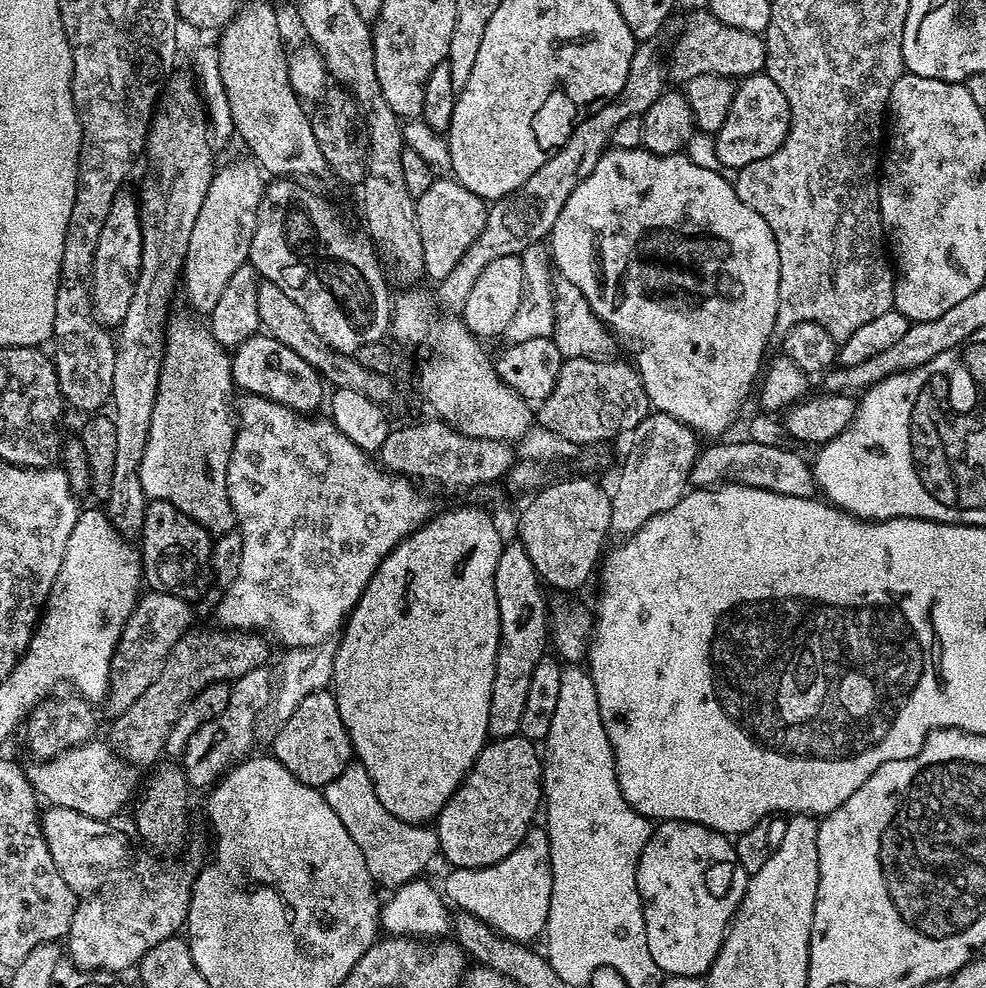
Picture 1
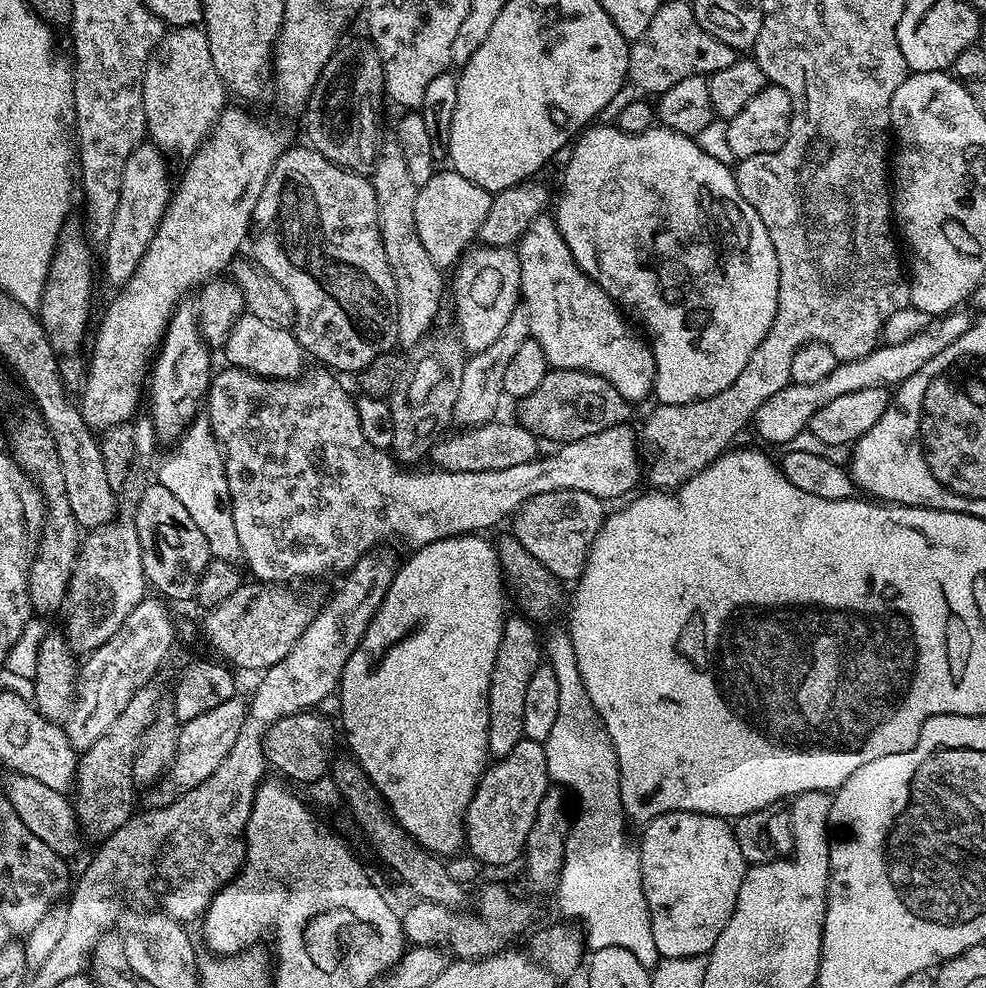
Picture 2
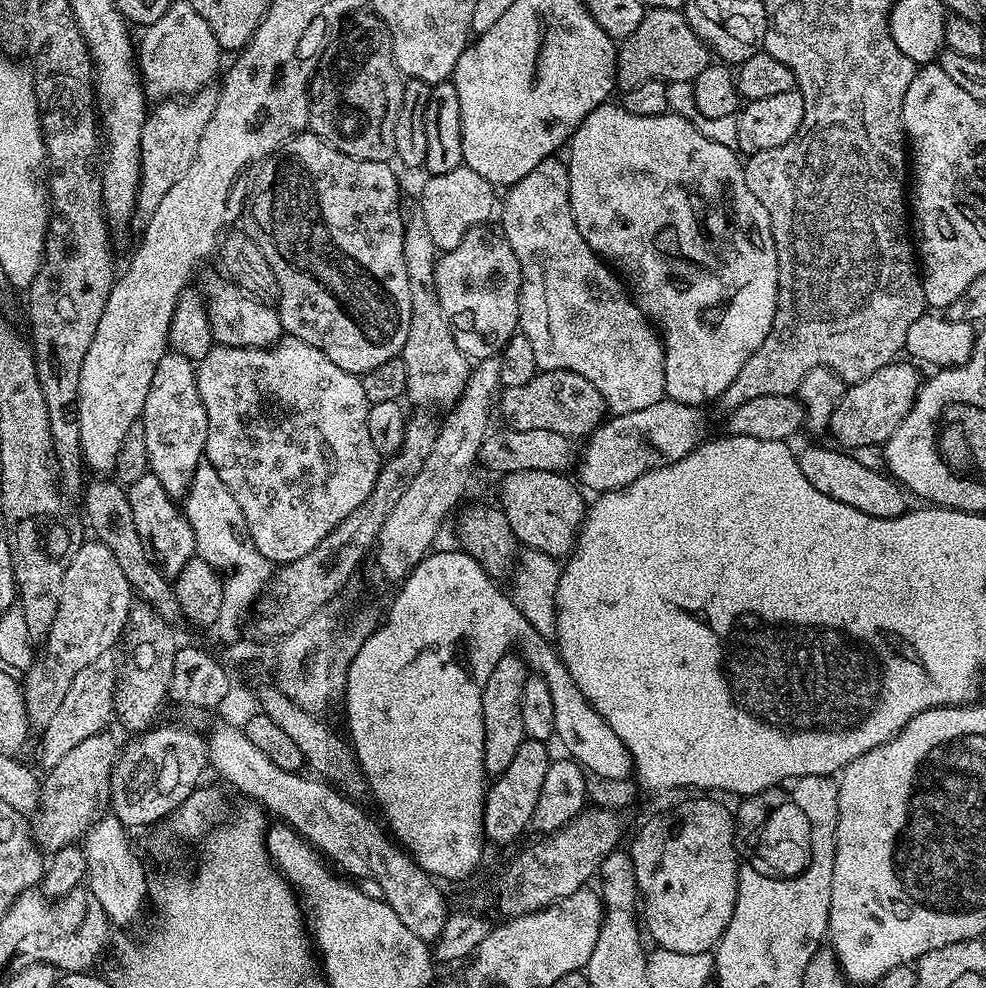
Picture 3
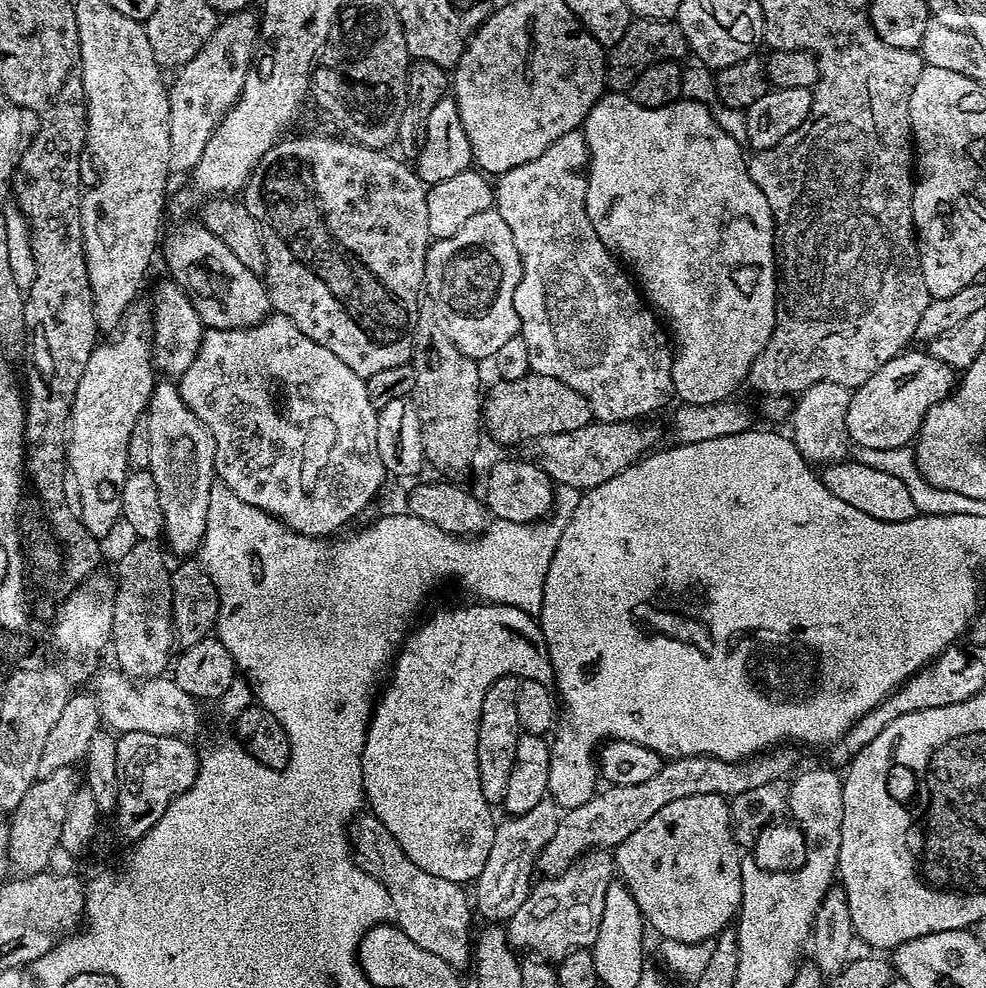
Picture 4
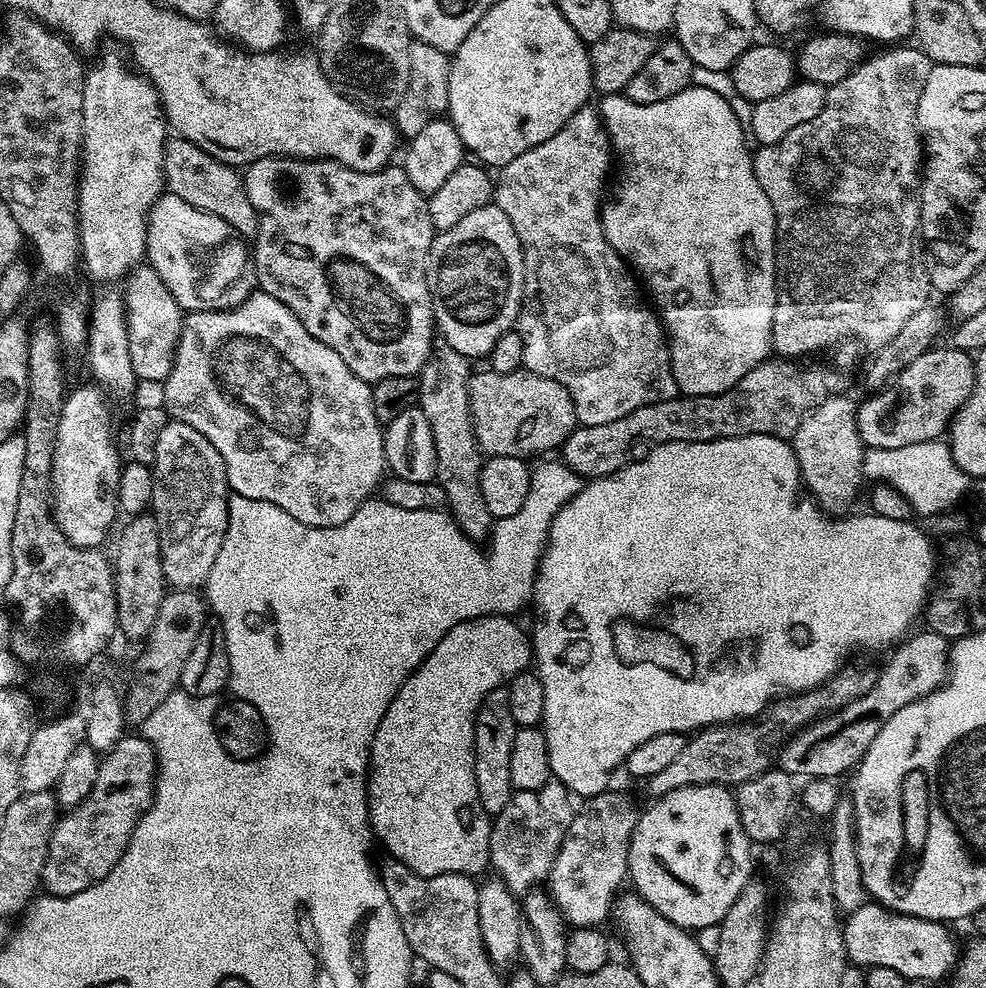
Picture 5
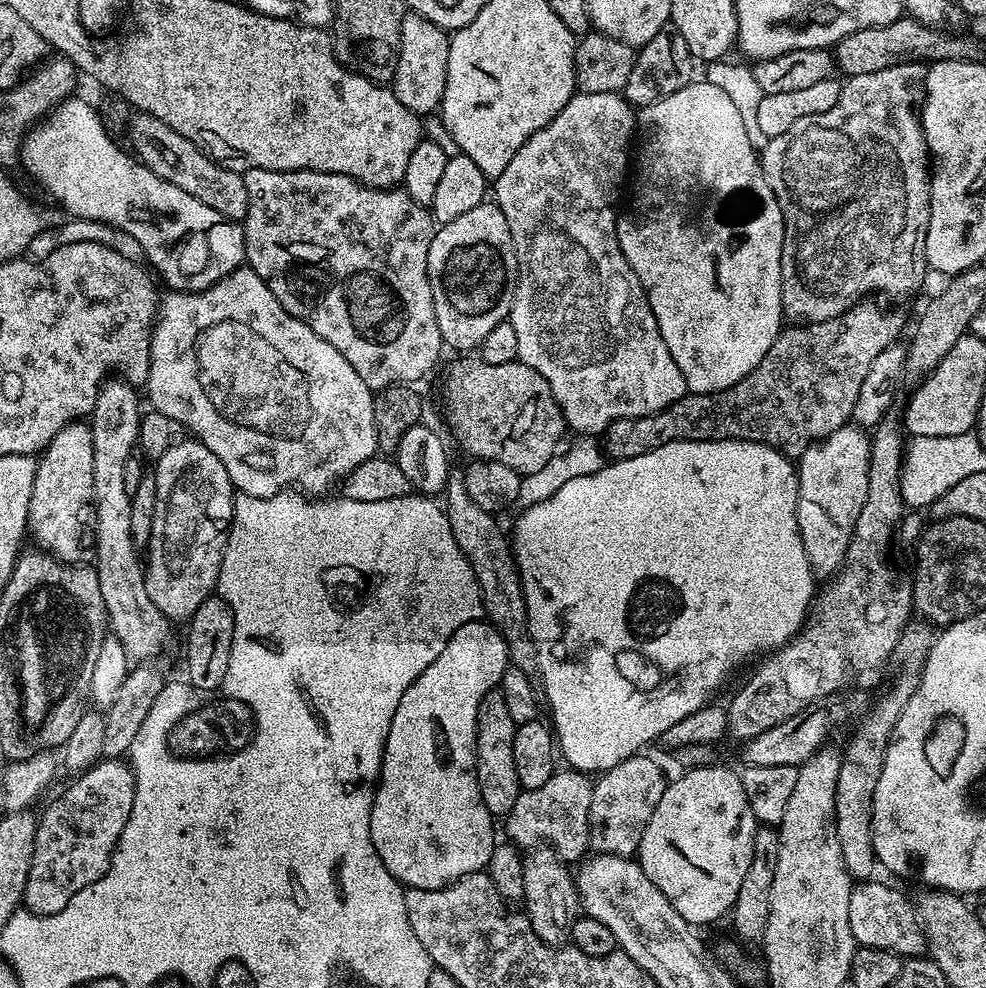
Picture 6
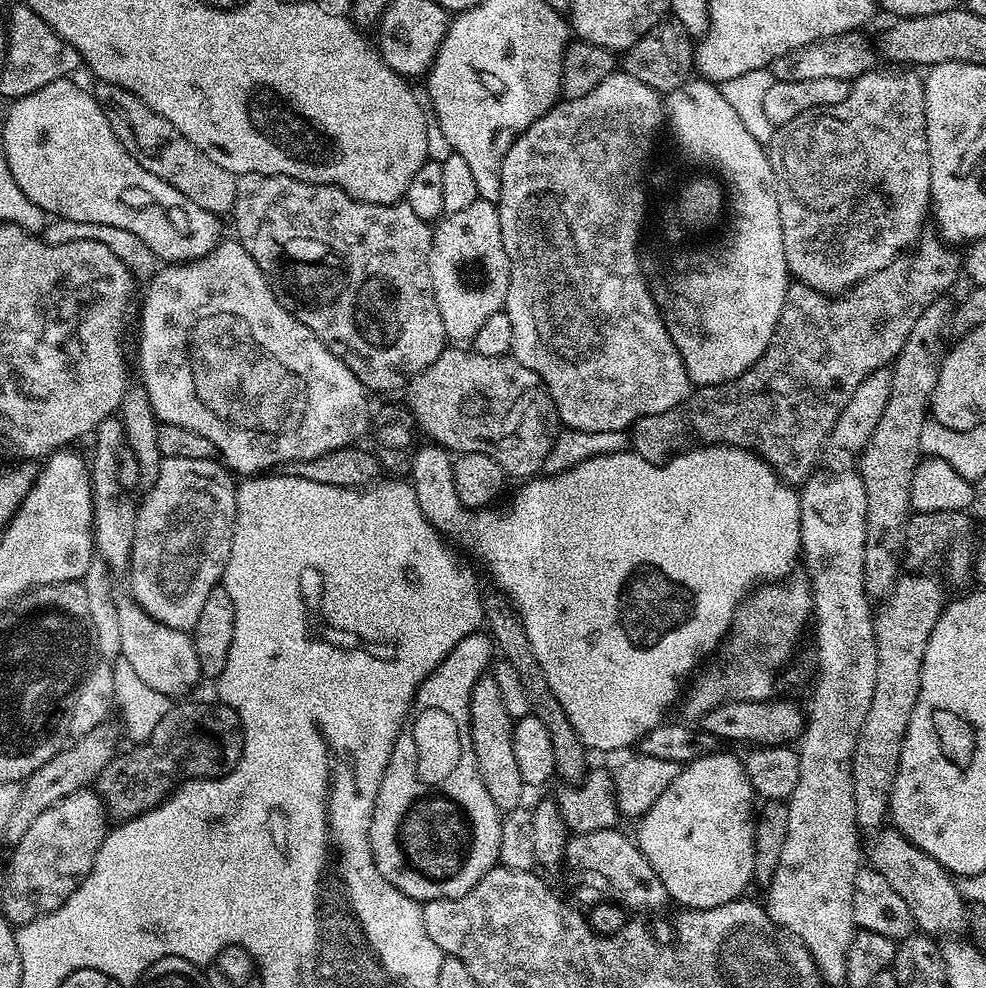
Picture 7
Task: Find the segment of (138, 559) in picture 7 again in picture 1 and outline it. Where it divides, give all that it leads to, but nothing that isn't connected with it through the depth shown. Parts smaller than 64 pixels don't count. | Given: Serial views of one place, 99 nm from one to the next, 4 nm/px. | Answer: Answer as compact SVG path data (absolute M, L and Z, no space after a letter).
M251 158L236 160L228 164L224 169L217 171L212 177L206 198L202 202L202 210L198 210L198 218L194 230L190 234L190 246L184 259L184 271L182 273L182 292L188 295L188 300L204 314L210 314L222 298L222 290L226 290L226 282L234 278L234 270L238 270L243 264L249 263L248 251L250 242L254 238L256 229L256 214L260 210L260 200L264 197L266 176L259 164Z

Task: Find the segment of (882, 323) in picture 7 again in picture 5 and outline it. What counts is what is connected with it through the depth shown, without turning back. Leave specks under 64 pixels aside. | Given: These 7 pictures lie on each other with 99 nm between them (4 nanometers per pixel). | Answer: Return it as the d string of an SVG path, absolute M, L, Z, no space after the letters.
M769 358L764 360L750 374L746 374L730 390L713 396L677 395L674 400L663 400L650 406L642 406L626 418L618 418L618 422L605 422L603 426L578 426L564 439L562 459L570 470L579 472L585 478L609 476L624 465L632 464L644 457L649 448L657 448L660 444L670 442L702 442L703 440L725 440L735 436L776 436L780 440L791 441L804 421L804 417L822 401L831 396L839 396L845 391L843 371L835 367L823 368L820 364L812 364L803 368L803 363L793 362L788 358Z

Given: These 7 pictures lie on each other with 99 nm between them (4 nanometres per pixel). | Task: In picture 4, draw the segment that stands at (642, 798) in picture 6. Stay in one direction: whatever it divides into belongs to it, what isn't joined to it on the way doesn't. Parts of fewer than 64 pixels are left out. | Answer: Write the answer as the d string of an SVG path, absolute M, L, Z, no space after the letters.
M608 850L585 852L575 864L557 876L533 883L526 902L506 922L508 941L516 950L533 948L533 953L559 962L576 948L591 949L598 936L607 887L614 881L614 856Z

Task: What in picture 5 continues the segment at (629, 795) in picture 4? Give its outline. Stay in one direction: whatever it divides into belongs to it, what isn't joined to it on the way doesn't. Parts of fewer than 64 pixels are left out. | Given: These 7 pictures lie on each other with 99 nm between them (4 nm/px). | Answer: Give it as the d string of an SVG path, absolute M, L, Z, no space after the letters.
M841 667L832 679L821 684L819 688L773 703L755 722L717 724L711 728L701 729L684 744L682 754L678 754L678 758L674 758L674 762L670 762L666 770L647 777L649 797L659 798L670 790L678 790L682 786L699 784L735 786L742 782L750 782L750 778L758 778L760 774L773 767L778 749L790 734L799 732L804 725L825 714L843 708L857 696L866 694L870 686L874 686L877 674L875 667L848 667Z

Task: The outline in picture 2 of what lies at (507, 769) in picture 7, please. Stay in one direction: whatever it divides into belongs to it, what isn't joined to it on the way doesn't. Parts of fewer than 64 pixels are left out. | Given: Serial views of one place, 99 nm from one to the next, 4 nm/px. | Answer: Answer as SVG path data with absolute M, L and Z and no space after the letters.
M523 614L509 615L504 621L488 691L489 757L499 758L510 754L510 750L514 750L514 746L518 746L518 742L524 739L522 717L526 707L526 685L530 683L530 674L534 674L542 662L542 644L536 641L536 632L537 625Z

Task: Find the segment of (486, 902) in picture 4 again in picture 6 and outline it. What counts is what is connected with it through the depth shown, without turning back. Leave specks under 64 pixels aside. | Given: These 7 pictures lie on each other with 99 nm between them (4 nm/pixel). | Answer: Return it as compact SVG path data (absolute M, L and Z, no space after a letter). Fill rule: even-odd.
M554 774L546 786L521 791L518 802L514 802L514 810L506 817L507 839L516 848L531 850L547 842L561 857L569 858L568 856L578 855L580 848L587 846L588 840L590 841L588 811L593 781L584 774L573 777L572 785L568 784L566 777ZM556 816L560 816L560 820Z

